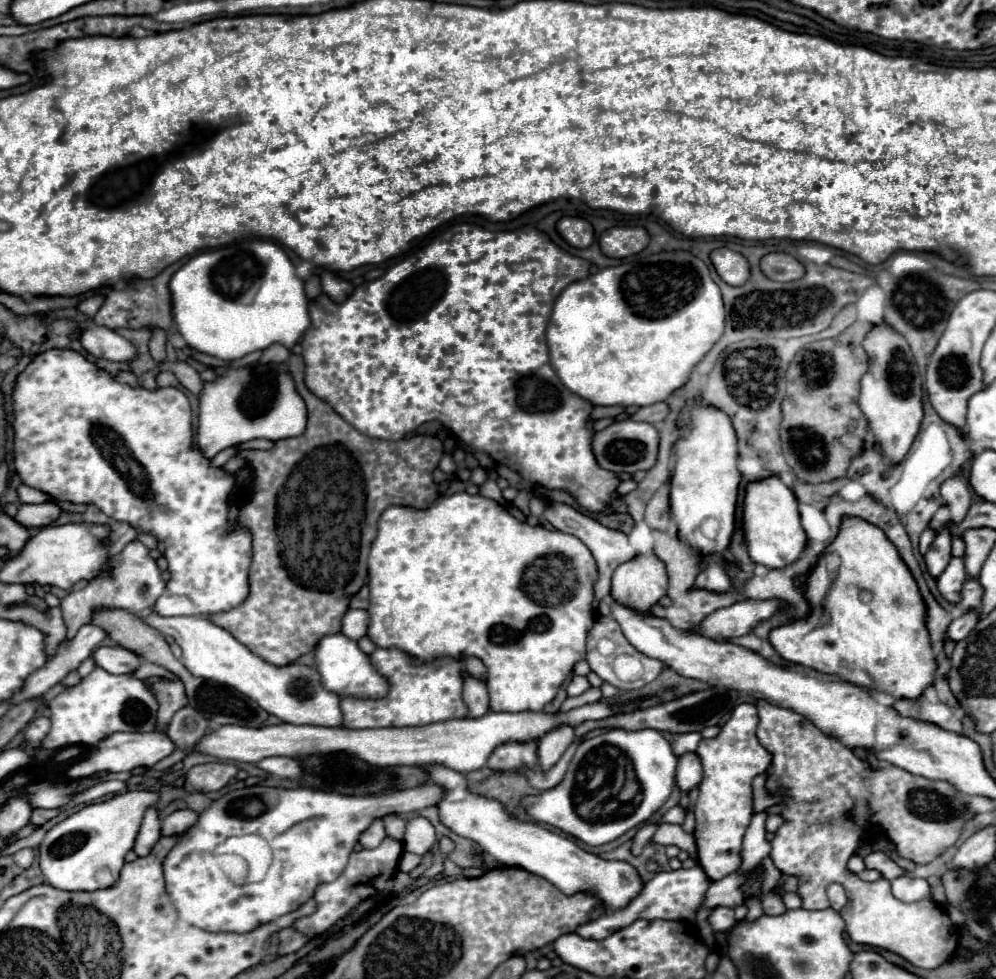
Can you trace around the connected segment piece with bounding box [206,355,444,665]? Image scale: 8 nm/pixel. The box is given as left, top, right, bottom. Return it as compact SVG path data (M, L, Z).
M290 355L286 367L300 397L306 401L308 427L298 437L276 441L268 451L236 453L252 469L250 501L238 513L238 527L246 527L252 533L252 563L248 575L250 591L238 607L206 615L212 623L232 633L234 639L272 665L294 663L300 655L314 651L316 643L324 635L340 633L340 619L348 609L348 599L364 585L368 575L366 559L376 537L376 523L382 511L392 505L418 509L430 507L438 499L432 471L438 467L444 453L438 437L414 435L412 439L382 441L358 433L328 403L306 389L304 359L300 355Z

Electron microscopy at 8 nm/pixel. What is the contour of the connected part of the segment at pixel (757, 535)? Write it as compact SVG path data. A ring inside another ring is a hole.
M772 475L766 479L750 481L746 485L742 505L742 531L748 555L754 563L762 563L766 567L784 567L800 555L806 545L806 533L800 525L796 497L780 477Z

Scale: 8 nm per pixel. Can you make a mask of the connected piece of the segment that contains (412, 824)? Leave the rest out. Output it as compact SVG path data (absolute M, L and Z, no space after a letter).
M416 817L412 821L408 821L406 825L406 835L404 835L404 849L416 855L424 855L428 853L436 843L436 835L434 835L434 827L428 819L424 817Z

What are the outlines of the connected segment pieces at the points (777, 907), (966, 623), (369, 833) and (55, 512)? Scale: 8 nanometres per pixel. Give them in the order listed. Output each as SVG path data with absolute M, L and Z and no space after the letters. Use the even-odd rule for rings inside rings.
M766 893L762 897L762 907L764 907L766 915L782 915L784 909L786 909L784 903L782 903L782 899L778 895L774 895L774 893Z
M968 611L968 613L956 617L956 619L950 623L948 631L946 631L946 639L954 641L954 643L962 641L962 639L974 629L974 625L978 623L976 619L978 619L978 613L976 613L976 611Z
M376 819L362 835L360 835L360 845L362 847L378 847L382 841L386 839L386 831L384 831L384 821L382 819Z
M40 503L40 505L20 505L20 509L18 509L18 515L14 517L20 525L24 525L24 527L38 527L38 529L42 529L42 527L48 527L48 525L52 525L56 519L58 519L58 515L60 515L60 509L58 509L58 505L54 505L54 503Z

